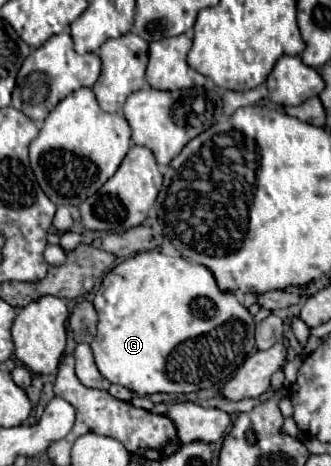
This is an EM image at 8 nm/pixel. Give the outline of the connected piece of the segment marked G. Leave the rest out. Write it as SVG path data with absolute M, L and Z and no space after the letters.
M166 239L160 247L118 263L94 295L98 311L98 333L92 341L96 367L116 385L138 395L152 393L192 393L222 383L234 375L254 349L254 317L232 293L222 293L210 269L190 263Z

